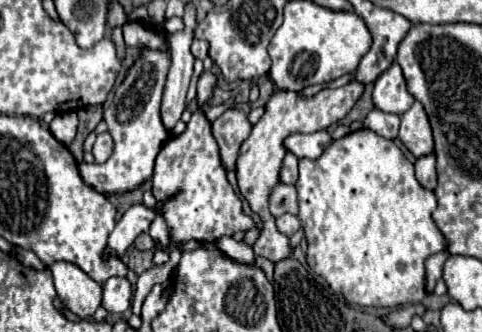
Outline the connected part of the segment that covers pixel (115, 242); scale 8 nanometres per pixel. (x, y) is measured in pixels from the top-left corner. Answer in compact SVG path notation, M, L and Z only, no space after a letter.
M145 204L131 206L123 214L123 218L117 222L115 230L109 234L107 246L105 246L105 256L123 258L125 252L129 250L129 246L135 242L135 238L141 232L147 232L147 228L153 222L153 218L155 218L157 212L161 212L161 204L157 204L155 210L147 208Z

